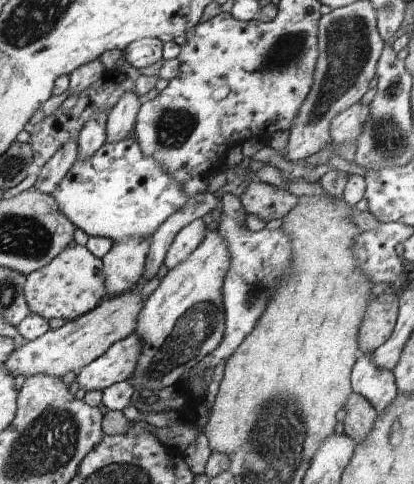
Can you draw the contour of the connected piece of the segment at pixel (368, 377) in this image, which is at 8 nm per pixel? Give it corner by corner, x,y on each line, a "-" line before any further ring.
369,351
356,360
351,379
352,391
368,399
378,415
393,403
398,393
393,371
375,365
375,351

